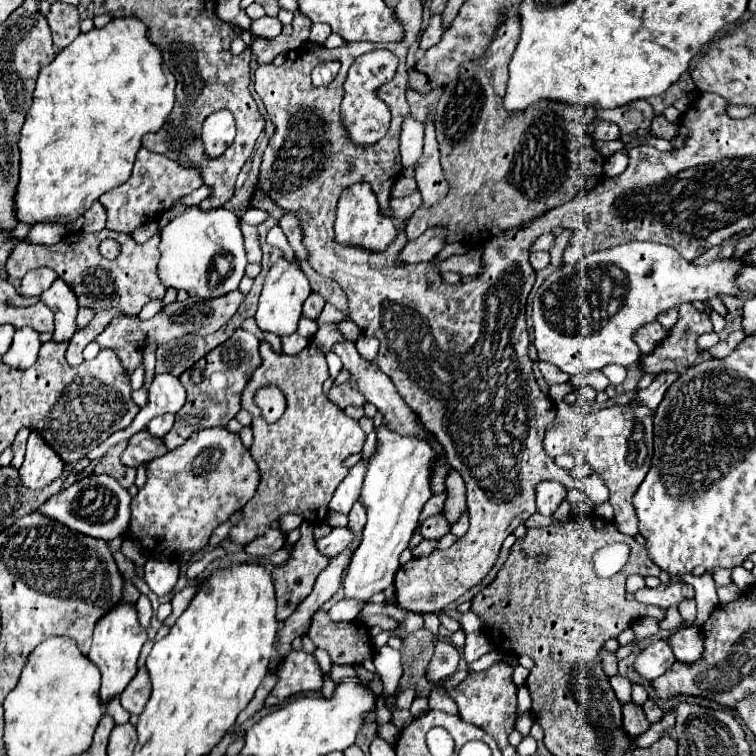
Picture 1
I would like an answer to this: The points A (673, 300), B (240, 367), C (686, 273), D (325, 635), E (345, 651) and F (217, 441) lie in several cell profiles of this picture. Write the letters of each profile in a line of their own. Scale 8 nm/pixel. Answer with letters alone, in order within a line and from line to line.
A C
B
D E
F

